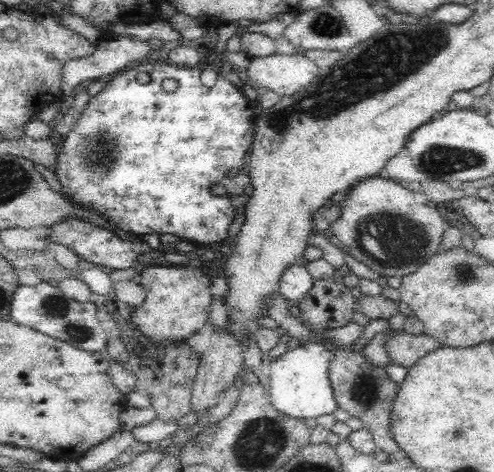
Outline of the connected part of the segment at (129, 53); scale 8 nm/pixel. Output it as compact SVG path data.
M127 35L104 40L88 58L70 60L62 68L62 97L74 94L75 88L81 83L103 80L113 73L121 72L132 62L146 59L152 52L148 41L134 40Z

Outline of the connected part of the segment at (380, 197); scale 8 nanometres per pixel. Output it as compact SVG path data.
M380 176L358 182L348 189L345 194L346 198L343 200L342 214L332 223L330 228L338 242L342 242L342 246L346 246L346 250L351 250L351 255L356 260L389 277L401 278L412 274L424 262L428 262L432 256L440 251L443 234L447 227L444 218L434 208L416 204L410 187L410 185L397 183Z

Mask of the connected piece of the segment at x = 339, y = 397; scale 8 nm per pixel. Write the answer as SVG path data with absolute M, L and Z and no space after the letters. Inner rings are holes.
M368 344L361 350L354 351L350 345L332 354L332 360L329 362L329 381L333 388L333 395L337 407L364 423L364 428L373 436L378 448L384 450L386 454L400 456L400 447L390 434L393 402L398 394L399 384L390 378L386 366L376 366L367 360L363 353L366 346Z

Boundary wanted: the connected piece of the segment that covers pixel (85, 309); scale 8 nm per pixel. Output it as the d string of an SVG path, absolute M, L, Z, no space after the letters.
M44 280L36 286L17 286L11 302L11 320L80 350L102 351L107 347L105 331L97 319L97 306L91 300L82 303L66 298L59 286L48 285Z

